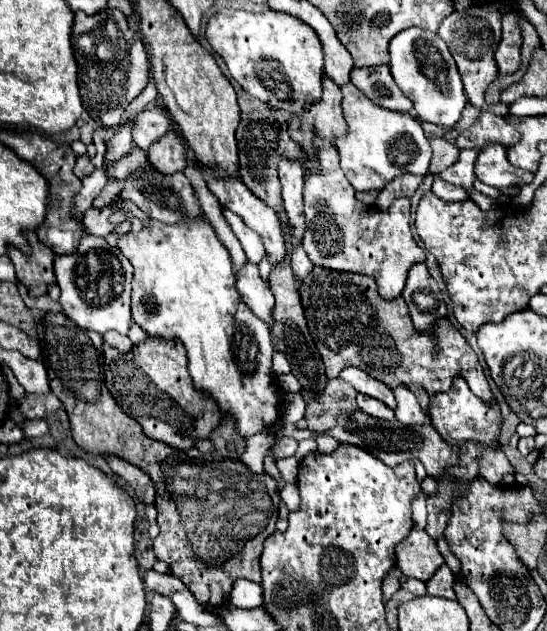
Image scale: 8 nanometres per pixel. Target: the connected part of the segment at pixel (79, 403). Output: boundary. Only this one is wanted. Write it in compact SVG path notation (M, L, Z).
M42 312L42 320L36 322L36 332L42 342L42 362L50 376L50 388L60 398L66 408L70 430L78 446L94 454L116 454L138 468L146 470L156 486L156 508L158 508L158 526L160 534L154 538L156 558L166 562L174 576L182 578L190 588L198 604L208 608L218 608L226 604L230 590L238 578L260 582L260 554L264 540L276 530L280 496L278 482L268 474L252 472L240 460L202 460L188 458L170 448L164 442L148 438L138 422L130 420L114 402L108 388L102 380L102 336L98 332L80 330L70 318L62 312Z

